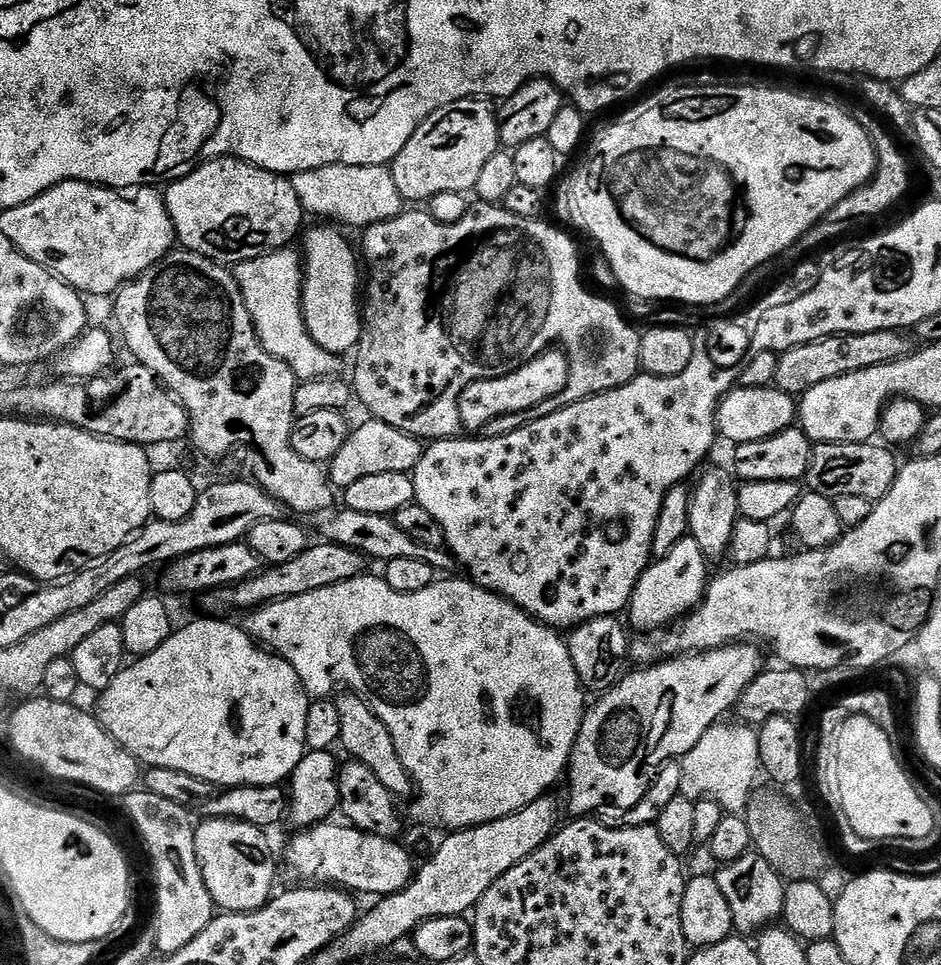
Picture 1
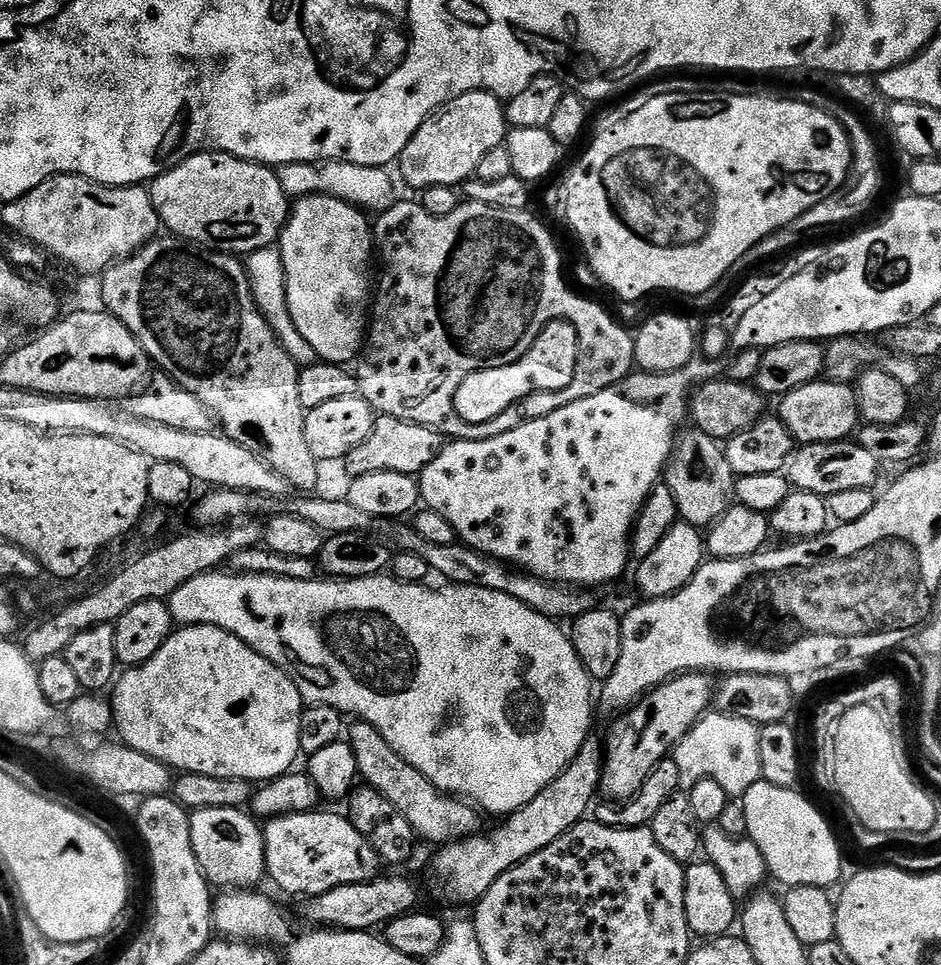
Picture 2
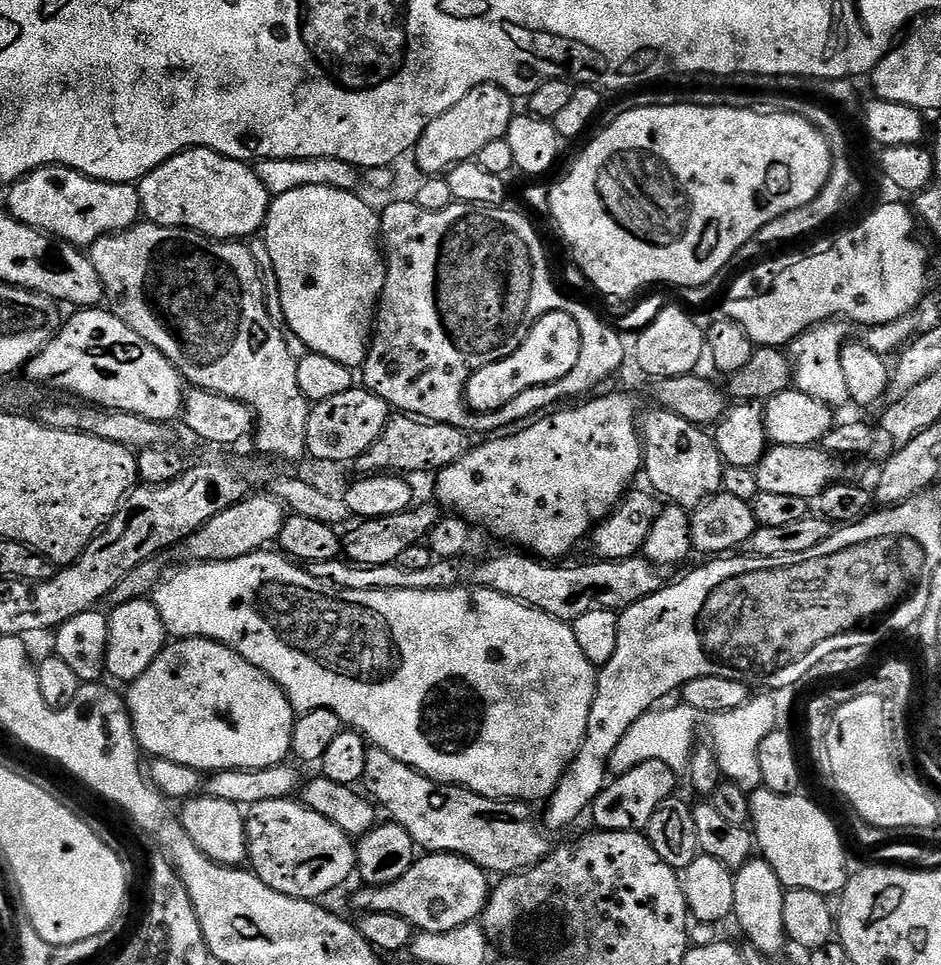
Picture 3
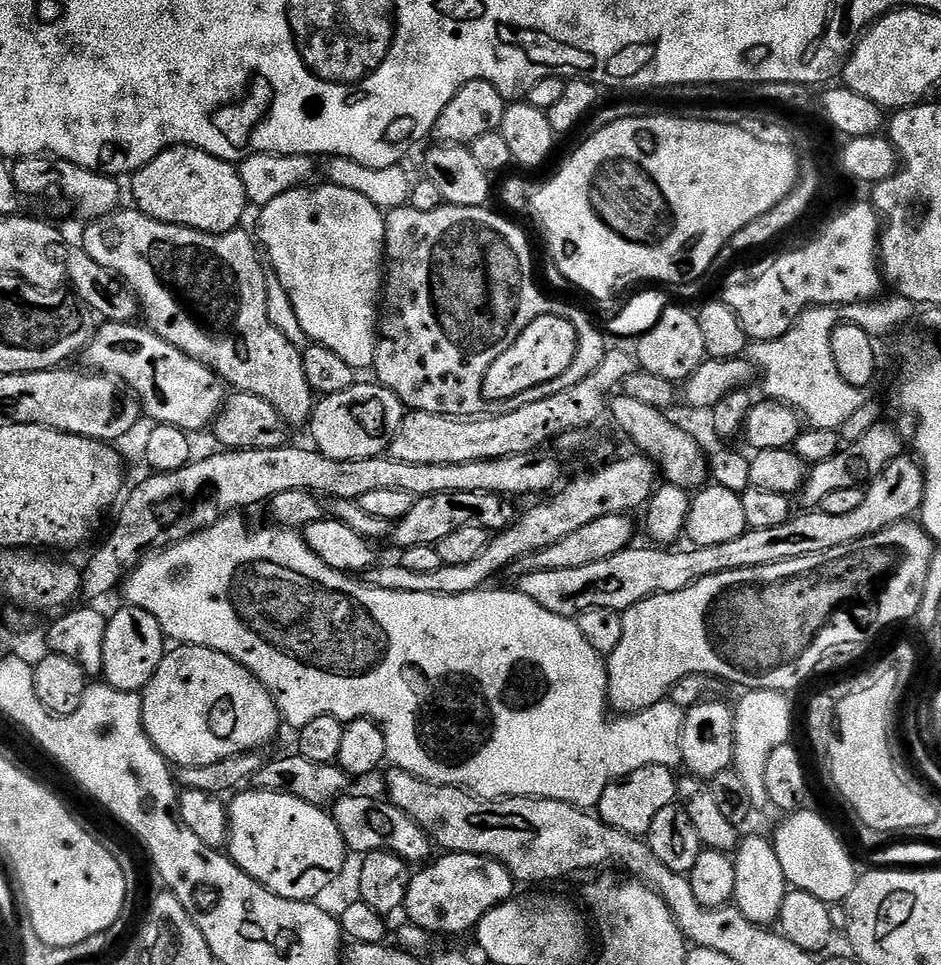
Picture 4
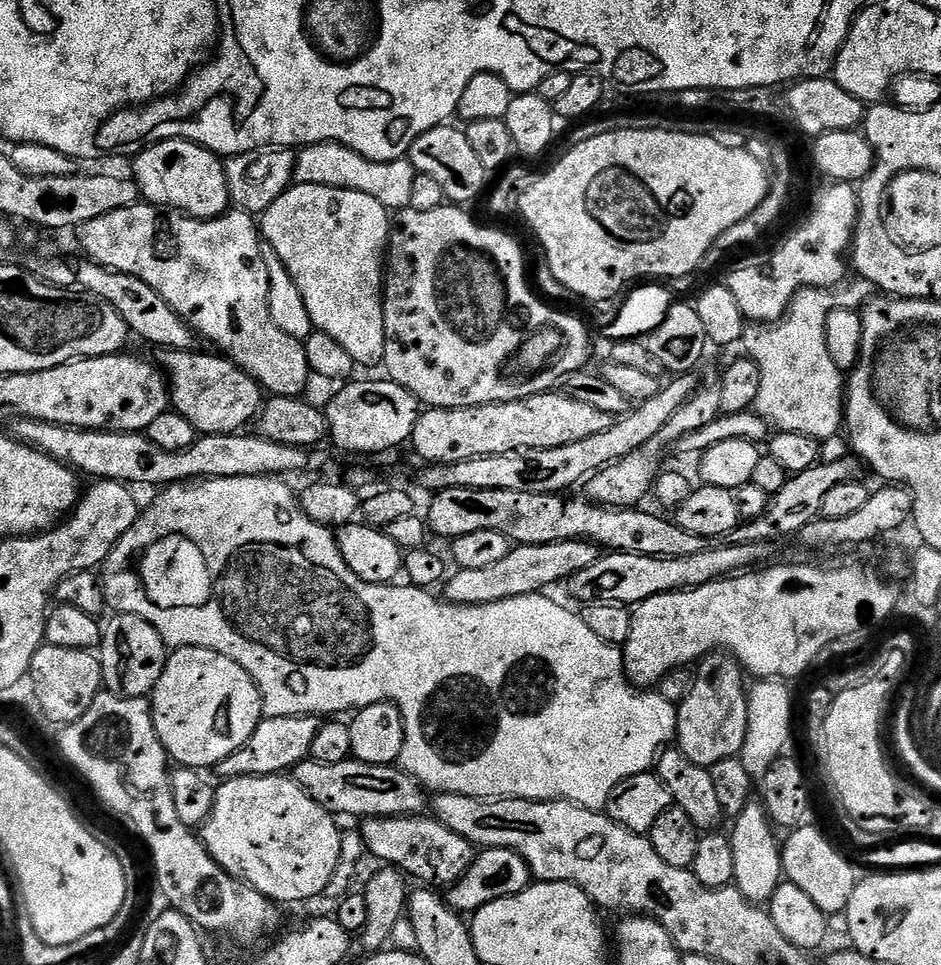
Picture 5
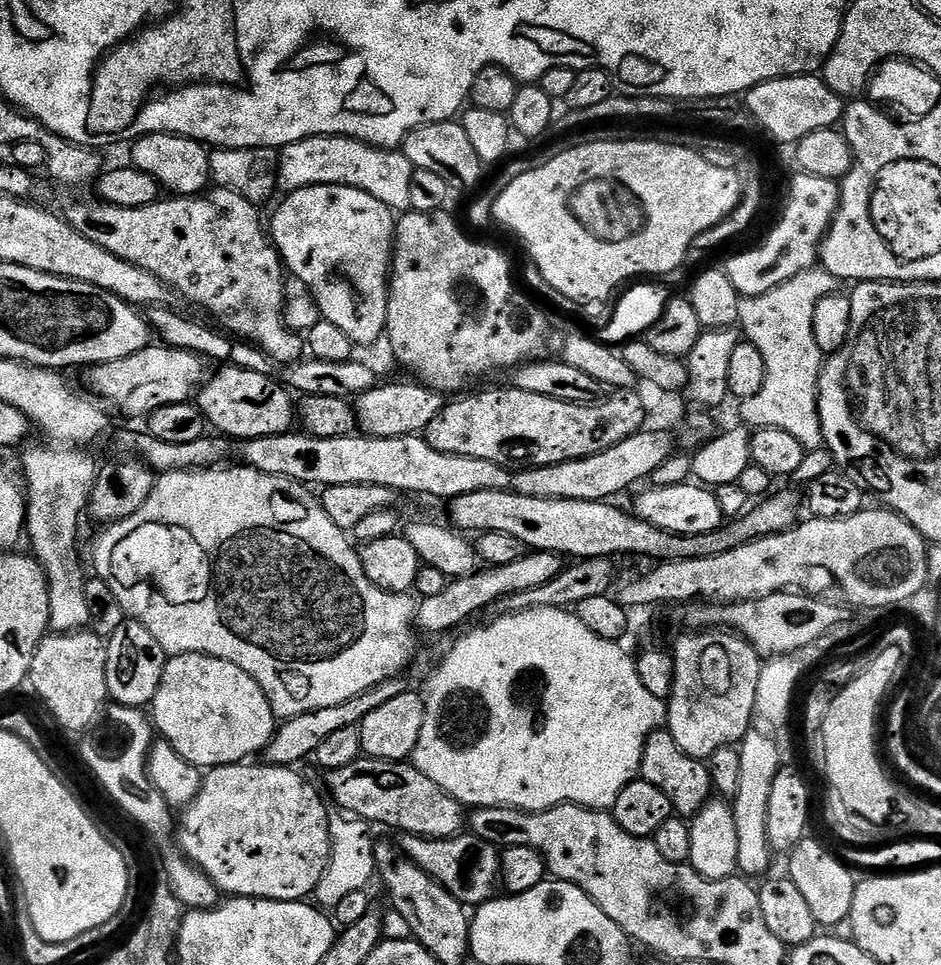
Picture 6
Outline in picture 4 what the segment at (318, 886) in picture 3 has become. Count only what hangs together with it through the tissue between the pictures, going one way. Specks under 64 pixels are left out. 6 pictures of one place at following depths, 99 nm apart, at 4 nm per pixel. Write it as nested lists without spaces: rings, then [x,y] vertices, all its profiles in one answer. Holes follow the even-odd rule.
[[[237,791],[228,804],[227,855],[232,857],[232,861],[247,876],[260,881],[274,894],[291,900],[315,901],[317,894],[333,882],[335,876],[342,870],[346,853],[344,835],[340,833],[331,815],[323,807],[302,802],[302,798],[294,798],[281,792],[248,791]]]

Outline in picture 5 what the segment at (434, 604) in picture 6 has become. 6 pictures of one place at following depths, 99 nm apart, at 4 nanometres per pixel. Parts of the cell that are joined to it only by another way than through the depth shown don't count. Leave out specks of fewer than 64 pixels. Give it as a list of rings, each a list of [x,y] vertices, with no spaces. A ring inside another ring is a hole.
[[[563,540],[562,542],[546,542],[545,544],[517,544],[501,558],[479,570],[465,568],[453,571],[443,585],[443,599],[450,604],[489,604],[502,602],[506,598],[519,596],[535,596],[548,590],[551,584],[563,585],[574,574],[586,570],[586,566],[594,566],[602,555],[598,544],[589,540]]]

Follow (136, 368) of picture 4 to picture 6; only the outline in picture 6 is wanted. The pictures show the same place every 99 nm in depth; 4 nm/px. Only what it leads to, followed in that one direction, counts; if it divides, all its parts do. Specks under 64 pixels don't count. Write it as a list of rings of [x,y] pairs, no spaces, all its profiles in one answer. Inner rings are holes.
[[[225,367],[198,392],[200,413],[211,427],[213,424],[220,431],[217,433],[221,437],[243,442],[293,431],[298,420],[298,408],[293,393],[279,379],[250,369]]]

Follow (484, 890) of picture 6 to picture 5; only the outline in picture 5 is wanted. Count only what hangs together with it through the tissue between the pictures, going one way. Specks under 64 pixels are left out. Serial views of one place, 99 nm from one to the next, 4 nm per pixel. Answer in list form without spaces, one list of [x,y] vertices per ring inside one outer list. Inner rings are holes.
[[[428,814],[419,816],[370,816],[363,821],[358,828],[358,833],[364,840],[364,851],[380,860],[381,865],[399,868],[405,877],[419,882],[424,886],[435,886],[440,890],[447,890],[457,884],[470,870],[472,861],[476,858],[477,849],[462,834],[454,834],[441,820],[437,820]]]

